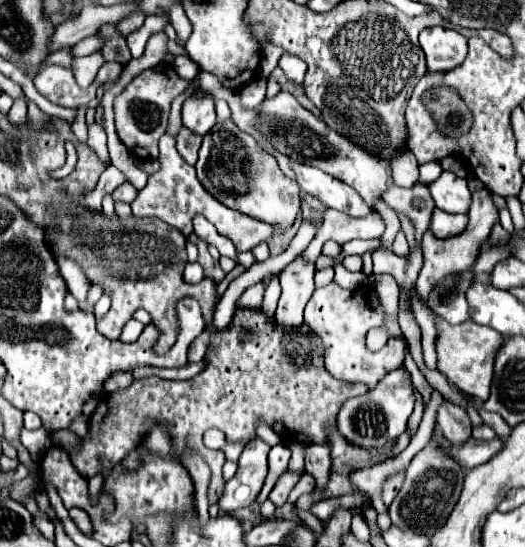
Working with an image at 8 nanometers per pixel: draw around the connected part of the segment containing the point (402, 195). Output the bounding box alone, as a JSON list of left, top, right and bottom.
[382,183,434,239]

